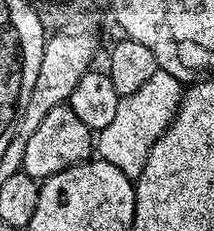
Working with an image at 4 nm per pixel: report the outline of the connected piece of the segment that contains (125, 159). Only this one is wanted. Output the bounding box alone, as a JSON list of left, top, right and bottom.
[95,67,183,180]

